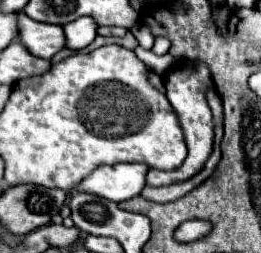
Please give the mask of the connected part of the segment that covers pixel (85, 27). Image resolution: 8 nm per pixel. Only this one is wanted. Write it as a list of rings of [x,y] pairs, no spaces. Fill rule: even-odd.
[[[79,17],[73,23],[63,25],[63,31],[65,31],[65,47],[77,51],[87,47],[95,39],[97,25],[95,21],[91,21],[91,17]]]

